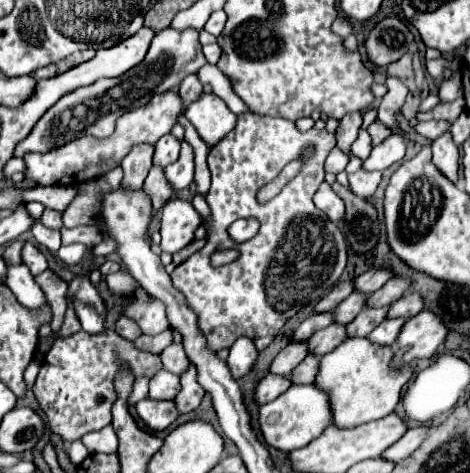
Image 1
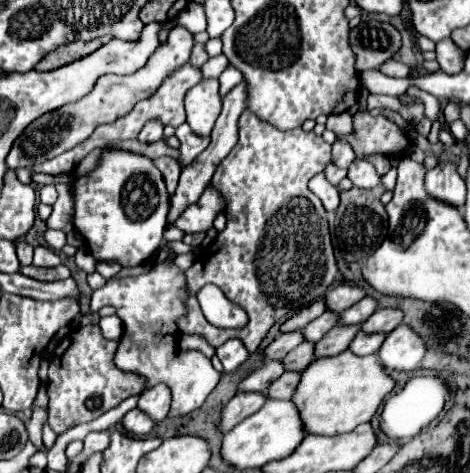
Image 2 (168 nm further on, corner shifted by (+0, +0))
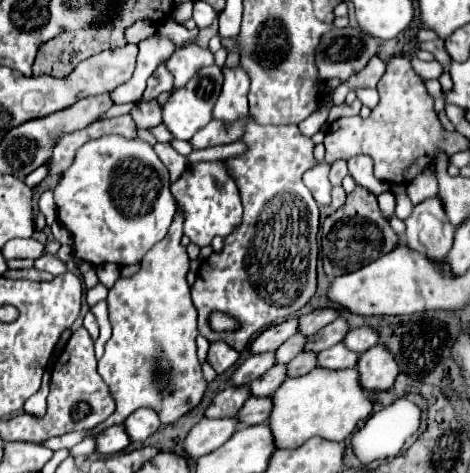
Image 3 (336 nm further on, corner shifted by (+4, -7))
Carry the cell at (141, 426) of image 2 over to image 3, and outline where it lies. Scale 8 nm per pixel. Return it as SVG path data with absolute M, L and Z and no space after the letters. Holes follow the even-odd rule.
M124 424L120 426L112 426L112 428L106 428L104 432L100 432L100 440L98 440L98 452L102 454L116 454L116 452L122 452L124 448L128 448L130 444L130 436L124 428Z

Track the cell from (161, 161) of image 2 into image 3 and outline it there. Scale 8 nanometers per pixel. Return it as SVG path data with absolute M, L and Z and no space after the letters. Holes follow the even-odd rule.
M156 144L154 150L156 150L158 158L164 162L164 166L168 168L168 172L170 172L170 182L176 182L176 180L184 174L186 158L180 156L176 150L172 150L170 144Z

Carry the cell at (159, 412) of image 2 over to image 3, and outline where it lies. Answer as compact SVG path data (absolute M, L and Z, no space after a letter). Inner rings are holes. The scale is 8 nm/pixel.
M138 408L132 416L128 416L124 426L126 426L126 432L132 438L132 442L142 442L158 430L160 418L152 408Z

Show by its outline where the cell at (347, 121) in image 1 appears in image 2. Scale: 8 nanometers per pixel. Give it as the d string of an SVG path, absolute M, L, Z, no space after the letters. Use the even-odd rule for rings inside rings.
M336 141L332 145L332 163L336 163L336 167L340 169L348 169L348 165L356 159L352 147L346 141Z

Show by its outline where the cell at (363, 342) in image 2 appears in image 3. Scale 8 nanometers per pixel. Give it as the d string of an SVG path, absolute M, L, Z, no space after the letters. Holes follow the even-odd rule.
M344 342L328 348L328 350L322 350L318 354L318 366L322 368L332 368L332 370L340 370L340 368L354 368L356 362L358 362L360 354L358 352L350 352Z

